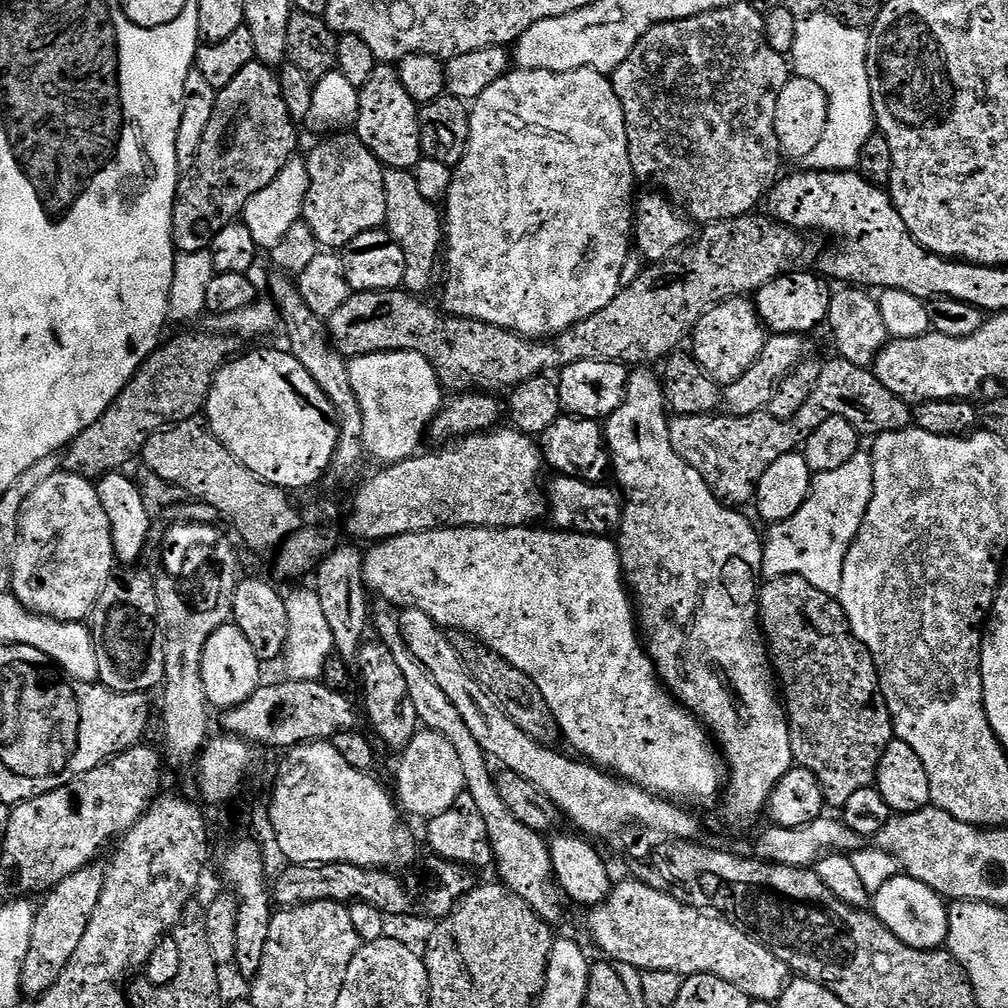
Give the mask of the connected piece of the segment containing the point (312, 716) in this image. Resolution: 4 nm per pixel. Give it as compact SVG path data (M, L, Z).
M289 678L282 679L281 684L261 683L259 688L246 698L246 702L239 704L237 708L229 708L223 713L220 724L225 733L230 736L238 736L241 740L247 740L253 746L261 744L264 748L281 748L287 750L297 748L299 744L312 744L316 740L331 741L339 732L350 732L357 727L356 708L347 700L348 696L343 692L328 689L320 680L296 681Z

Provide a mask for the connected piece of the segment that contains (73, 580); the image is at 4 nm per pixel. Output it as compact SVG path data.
M67 470L55 472L50 478L46 478L46 482L42 482L34 491L28 495L28 501L24 503L24 511L20 514L20 538L16 542L16 553L12 556L12 595L18 598L18 602L22 602L22 606L26 606L28 611L35 612L38 616L49 616L55 620L74 620L84 622L91 617L92 607L98 602L98 598L102 594L102 586L106 586L106 582L113 574L114 565L117 563L116 551L112 545L112 531L110 530L110 518L106 518L106 510L102 510L102 502L96 493L96 486L93 481L86 479Z

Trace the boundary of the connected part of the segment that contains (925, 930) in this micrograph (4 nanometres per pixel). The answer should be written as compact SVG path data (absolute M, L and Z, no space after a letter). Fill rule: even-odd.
M897 874L874 894L874 914L906 946L939 949L945 943L948 930L949 905L930 886L918 882L913 876Z

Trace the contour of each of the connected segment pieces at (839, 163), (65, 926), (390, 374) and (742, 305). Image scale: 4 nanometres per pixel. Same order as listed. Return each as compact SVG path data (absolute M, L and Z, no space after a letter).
M828 12L803 17L797 21L798 31L795 35L794 50L791 54L793 73L808 78L822 87L827 96L828 110L825 133L821 142L810 150L802 164L805 169L822 172L843 172L852 170L859 165L862 147L870 138L875 127L873 114L873 95L870 94L868 70L868 35L863 29L845 26L836 16Z
M93 862L85 865L82 870L62 878L55 888L47 889L44 901L40 908L35 909L32 918L32 929L28 931L28 949L26 950L26 962L22 962L22 978L20 979L20 991L25 997L39 998L45 996L58 982L62 970L74 958L74 950L82 942L86 934L86 926L94 914L94 906L98 906L98 898L102 898L102 886L106 875L103 867Z
M379 352L351 357L348 369L350 386L354 386L362 410L365 453L381 460L379 463L384 466L417 455L432 419L442 407L442 385L430 361L413 352Z
M737 298L722 302L698 321L690 337L690 351L713 382L727 386L754 366L762 354L765 339L766 329L760 322L755 303L748 298Z

